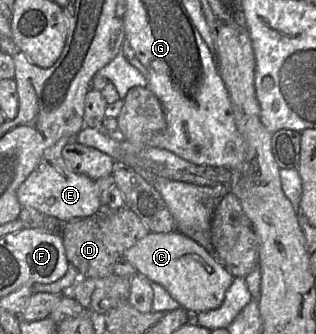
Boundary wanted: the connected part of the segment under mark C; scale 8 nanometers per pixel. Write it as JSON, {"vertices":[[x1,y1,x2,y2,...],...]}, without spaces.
{"vertices":[[178,231,151,233,123,253,137,273,151,283,163,286,180,307,192,315,211,311,221,306,234,276,211,252]]}

